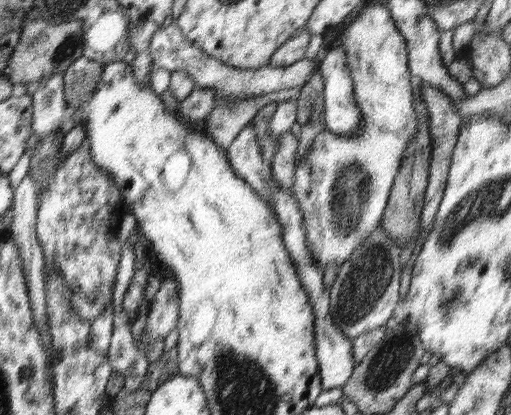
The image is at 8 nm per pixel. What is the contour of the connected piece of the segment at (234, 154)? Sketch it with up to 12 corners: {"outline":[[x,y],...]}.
{"outline":[[249,124],[226,157],[239,177],[268,204],[271,163],[265,163]]}

